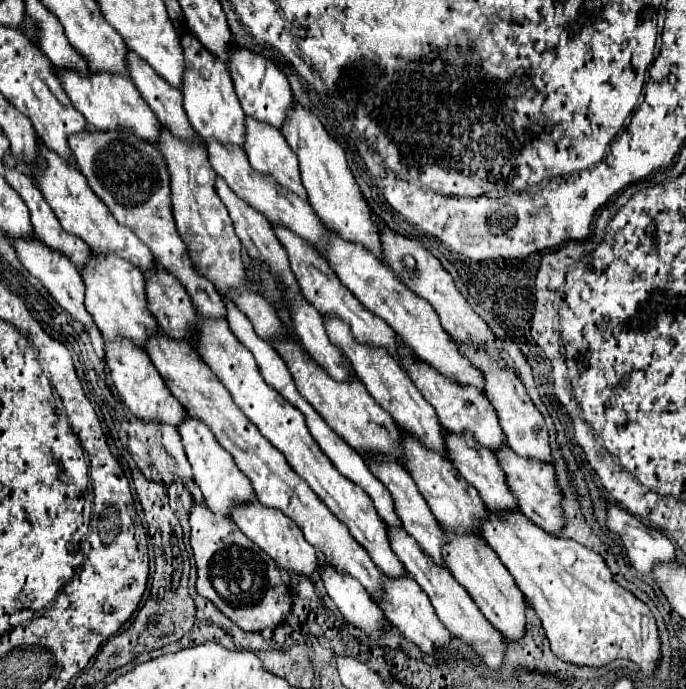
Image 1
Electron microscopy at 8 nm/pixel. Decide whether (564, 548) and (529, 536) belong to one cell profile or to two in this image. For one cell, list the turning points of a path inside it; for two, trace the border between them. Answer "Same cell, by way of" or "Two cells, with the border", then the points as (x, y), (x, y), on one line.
Same cell, by way of (547, 543)

